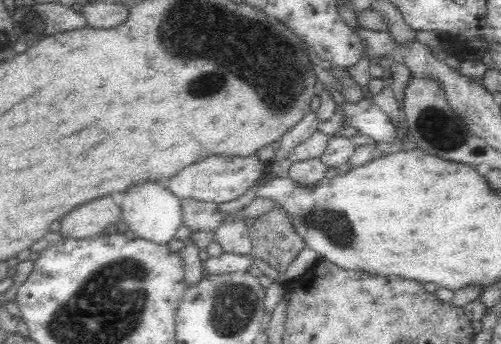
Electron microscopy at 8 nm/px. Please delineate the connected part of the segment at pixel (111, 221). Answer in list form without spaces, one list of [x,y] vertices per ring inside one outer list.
[[[99,197],[95,201],[83,203],[69,211],[61,221],[60,234],[63,238],[83,239],[97,236],[105,229],[114,229],[121,221],[121,208],[115,204],[113,197]]]

